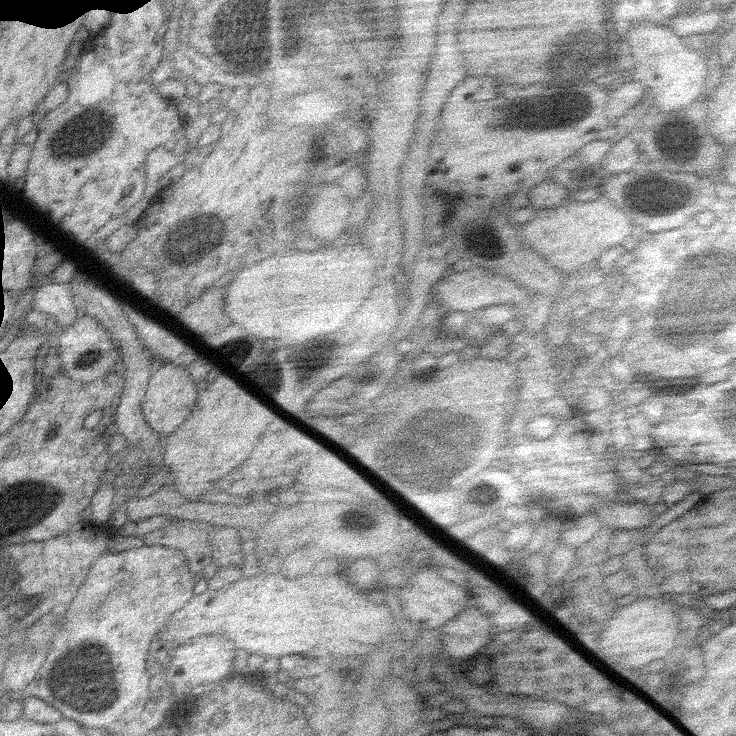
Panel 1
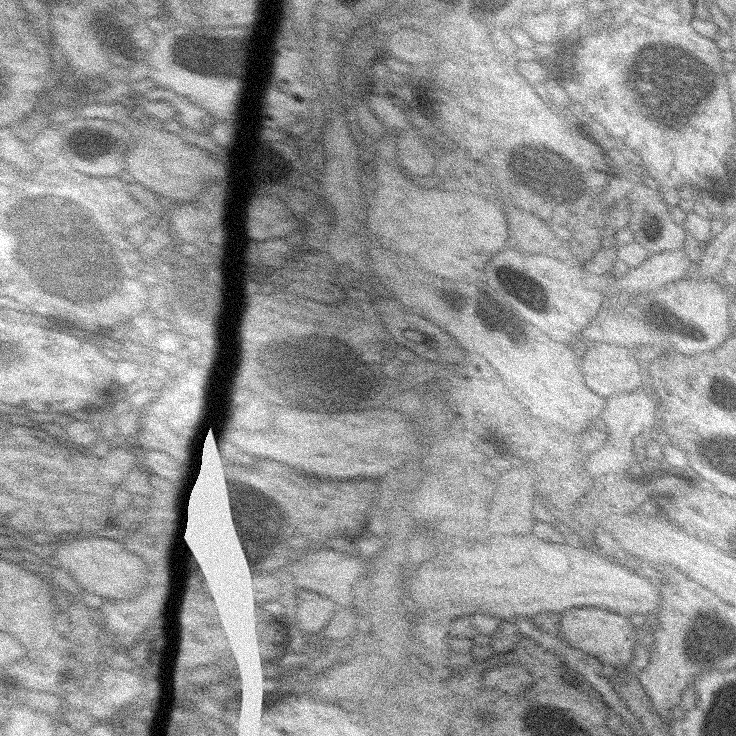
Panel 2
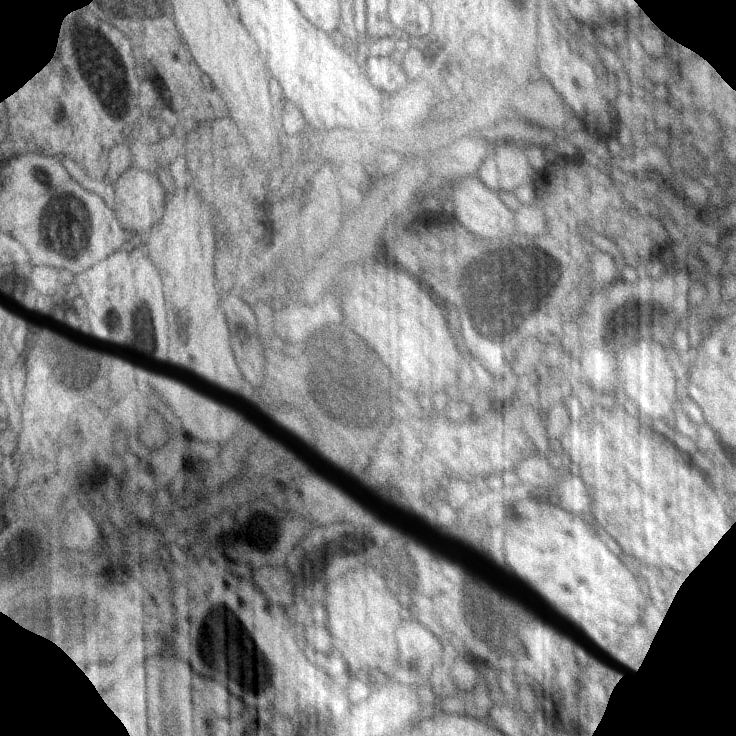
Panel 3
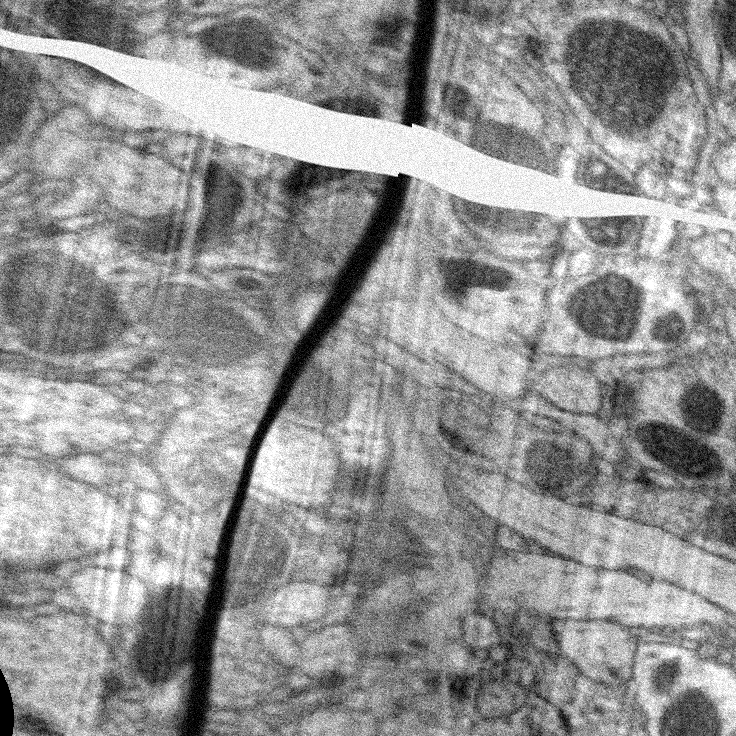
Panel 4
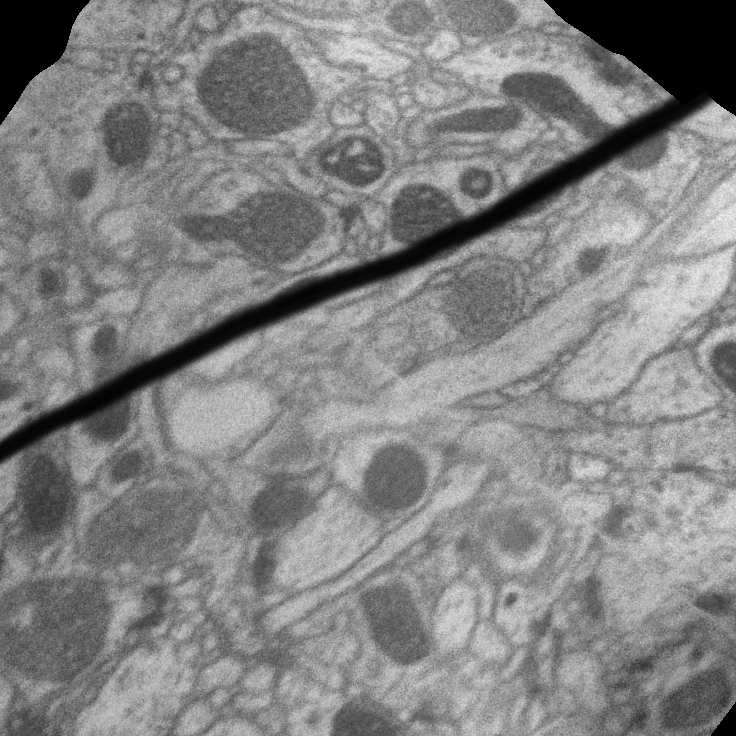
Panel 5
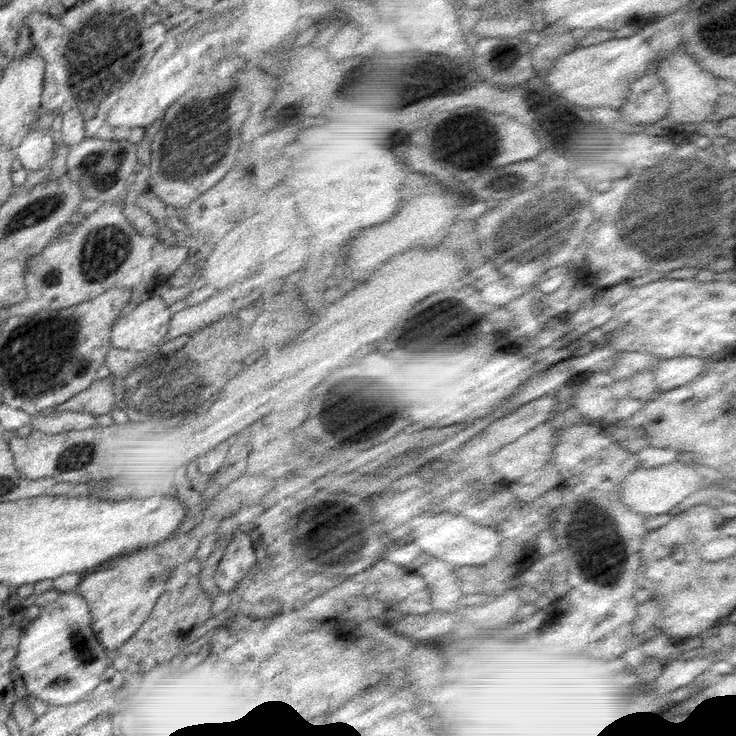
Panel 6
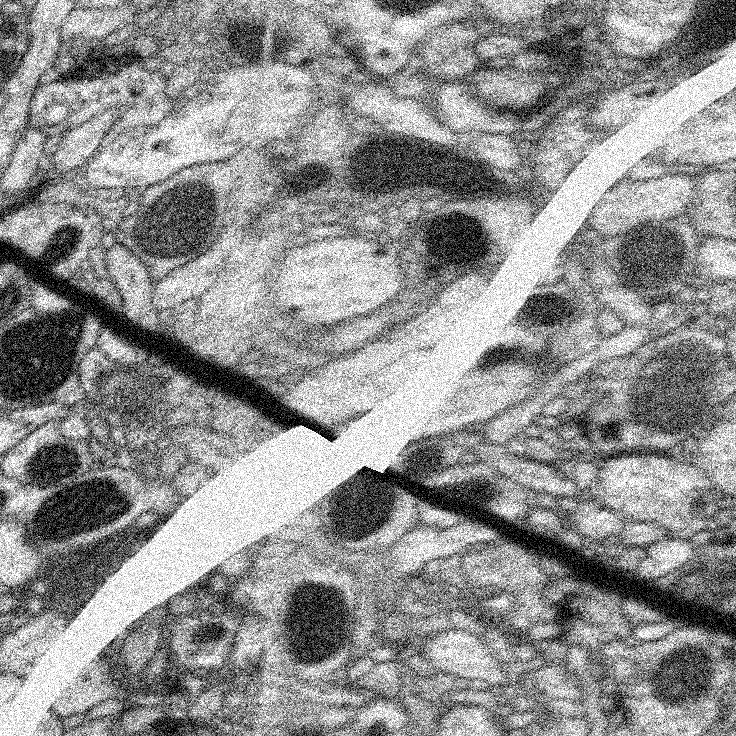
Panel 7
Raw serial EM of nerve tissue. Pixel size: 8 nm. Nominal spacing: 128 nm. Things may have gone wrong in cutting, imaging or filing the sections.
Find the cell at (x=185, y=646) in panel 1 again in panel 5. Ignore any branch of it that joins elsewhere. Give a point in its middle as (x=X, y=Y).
(x=673, y=385)

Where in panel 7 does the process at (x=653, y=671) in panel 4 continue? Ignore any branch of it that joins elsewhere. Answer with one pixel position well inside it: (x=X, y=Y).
(x=3, y=703)

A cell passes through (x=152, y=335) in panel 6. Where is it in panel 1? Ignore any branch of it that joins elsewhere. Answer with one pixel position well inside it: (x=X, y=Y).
(x=168, y=399)

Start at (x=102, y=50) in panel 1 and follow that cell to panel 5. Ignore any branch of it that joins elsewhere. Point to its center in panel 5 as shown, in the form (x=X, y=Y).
(x=262, y=73)

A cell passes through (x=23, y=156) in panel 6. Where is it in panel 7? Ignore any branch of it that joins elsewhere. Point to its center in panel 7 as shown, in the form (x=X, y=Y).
(x=21, y=166)

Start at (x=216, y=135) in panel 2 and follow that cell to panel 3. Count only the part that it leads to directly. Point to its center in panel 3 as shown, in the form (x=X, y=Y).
(x=274, y=581)

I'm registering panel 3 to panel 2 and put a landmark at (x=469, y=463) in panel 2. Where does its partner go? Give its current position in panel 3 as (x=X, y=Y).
(x=300, y=217)

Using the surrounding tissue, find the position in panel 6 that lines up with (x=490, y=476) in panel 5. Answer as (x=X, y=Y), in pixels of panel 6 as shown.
(x=301, y=483)

